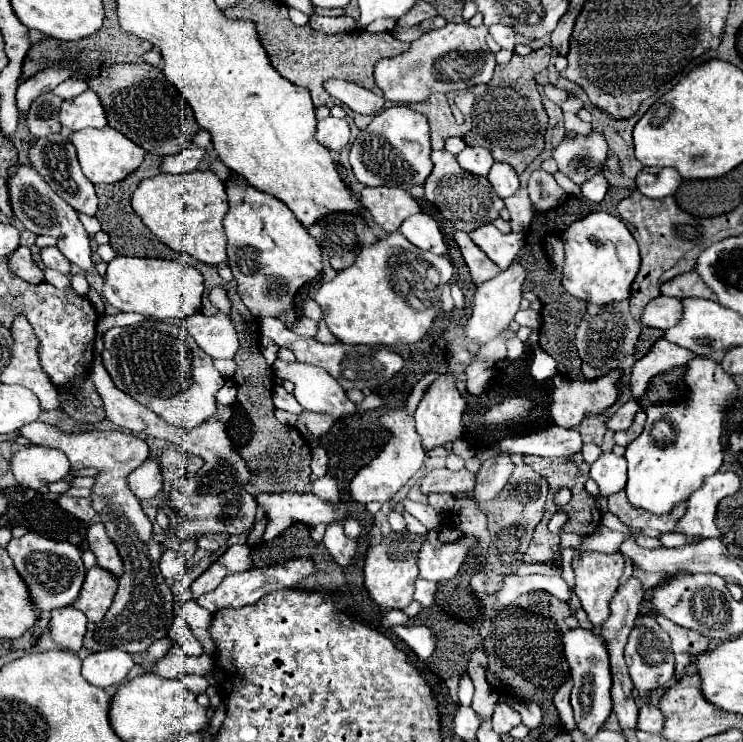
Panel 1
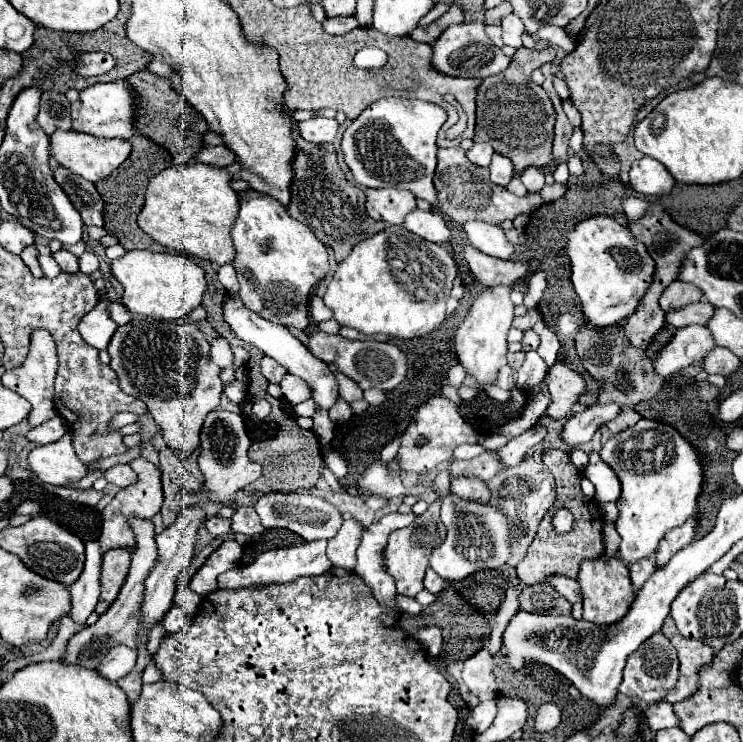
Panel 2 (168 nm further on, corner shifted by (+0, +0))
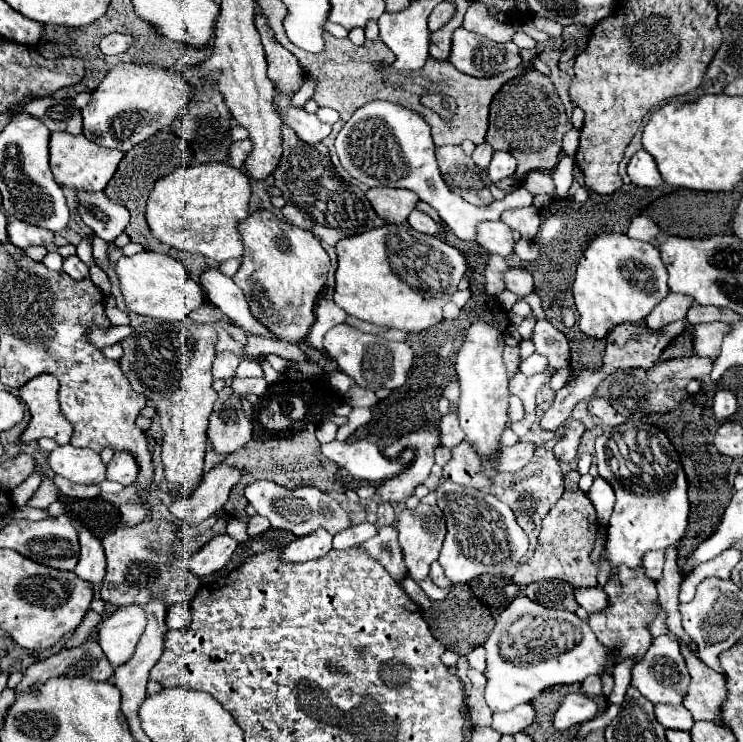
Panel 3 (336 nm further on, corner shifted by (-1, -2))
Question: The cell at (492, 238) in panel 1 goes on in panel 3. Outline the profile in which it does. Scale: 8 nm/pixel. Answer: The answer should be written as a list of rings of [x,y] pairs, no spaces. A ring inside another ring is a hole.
[[[481,222],[477,230],[477,242],[483,246],[487,252],[509,256],[513,252],[513,232],[501,222]]]

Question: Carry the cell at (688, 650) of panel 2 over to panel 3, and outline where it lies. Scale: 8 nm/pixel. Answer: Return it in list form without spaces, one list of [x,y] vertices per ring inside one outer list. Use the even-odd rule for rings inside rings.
[[[681,644],[681,652],[691,674],[691,686],[683,706],[693,714],[695,720],[711,720],[721,726],[721,706],[727,698],[725,678],[719,672],[705,666],[695,654],[691,654],[691,650],[685,644]]]

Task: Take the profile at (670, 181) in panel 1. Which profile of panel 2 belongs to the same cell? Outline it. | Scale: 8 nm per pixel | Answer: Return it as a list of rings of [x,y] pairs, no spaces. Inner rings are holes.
[[[640,158],[632,164],[630,186],[646,196],[664,196],[670,194],[676,180],[666,172],[666,168],[652,158]]]

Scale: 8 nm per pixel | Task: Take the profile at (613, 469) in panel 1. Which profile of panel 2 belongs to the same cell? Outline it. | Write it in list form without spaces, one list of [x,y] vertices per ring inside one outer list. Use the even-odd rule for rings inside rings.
[[[598,462],[598,464],[588,464],[584,470],[584,476],[596,486],[596,502],[604,504],[604,502],[616,502],[620,496],[620,484],[618,484],[618,476],[614,476],[614,470],[606,464],[606,462]]]

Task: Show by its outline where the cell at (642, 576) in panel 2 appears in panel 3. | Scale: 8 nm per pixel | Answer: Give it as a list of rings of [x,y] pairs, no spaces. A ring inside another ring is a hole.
[[[651,550],[643,556],[643,570],[653,580],[661,578],[663,564],[665,564],[665,550]]]

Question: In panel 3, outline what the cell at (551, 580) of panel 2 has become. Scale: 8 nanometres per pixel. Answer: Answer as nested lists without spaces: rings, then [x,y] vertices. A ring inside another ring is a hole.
[[[581,588],[575,592],[579,606],[583,606],[589,614],[605,610],[609,606],[609,598],[601,588]]]

